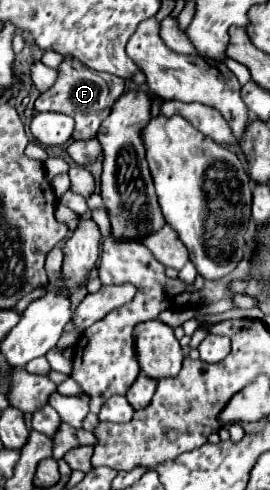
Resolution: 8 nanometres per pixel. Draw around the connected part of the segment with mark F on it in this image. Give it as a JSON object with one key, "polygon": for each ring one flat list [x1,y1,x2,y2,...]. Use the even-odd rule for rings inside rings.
{"polygon":[[64,58,62,64,58,66,58,80,54,82,52,88,48,88,44,94,38,96,34,108,36,112,62,112,62,114,66,114,64,108,68,108,68,116,72,116,76,122,72,140,88,140,96,136,100,124,110,114,112,104,118,100,118,96,122,96,122,92,124,92,122,78,88,70,88,66,76,62,76,58]]}

